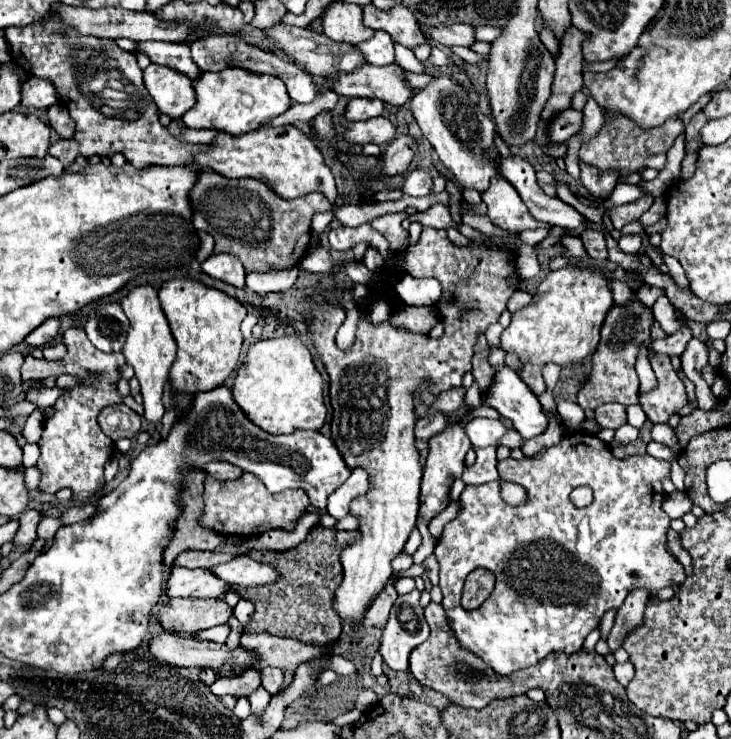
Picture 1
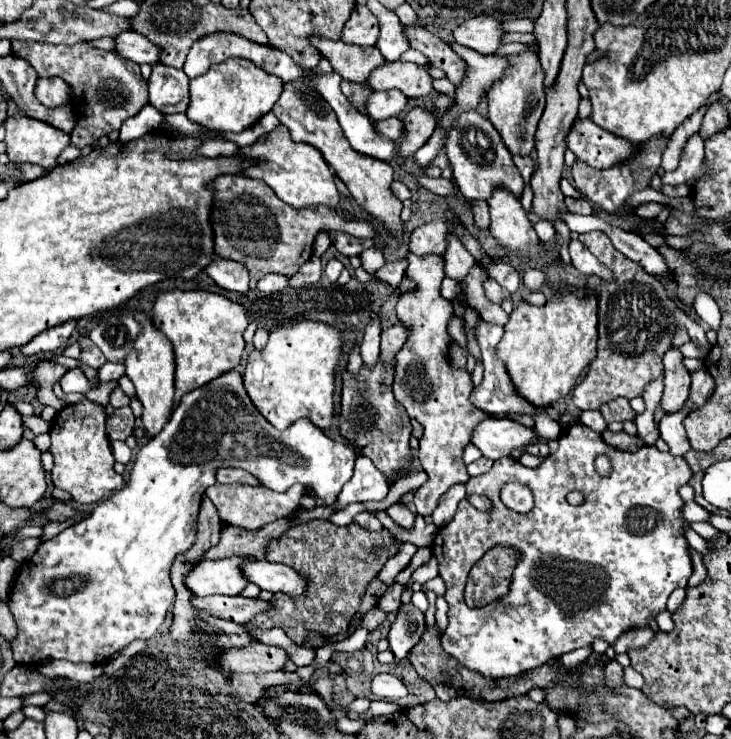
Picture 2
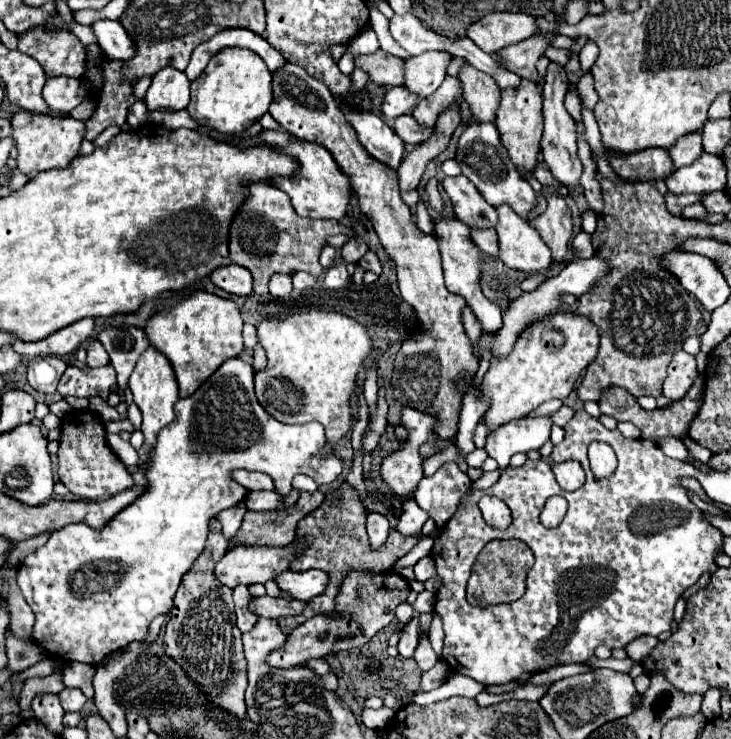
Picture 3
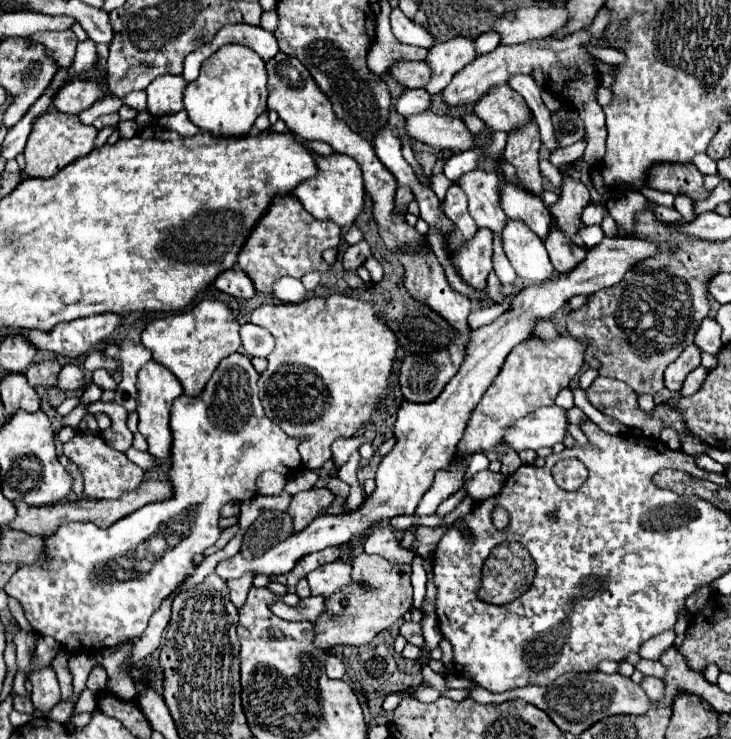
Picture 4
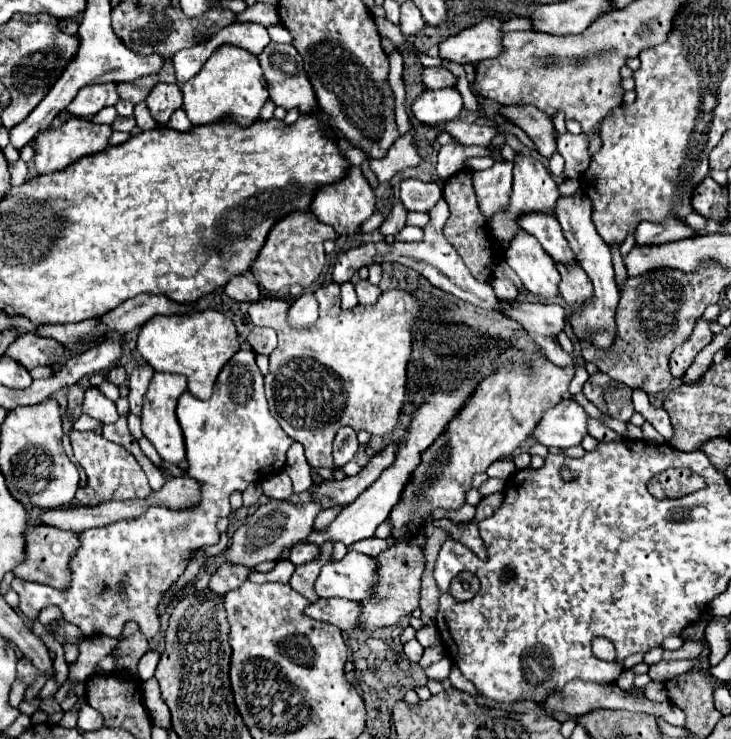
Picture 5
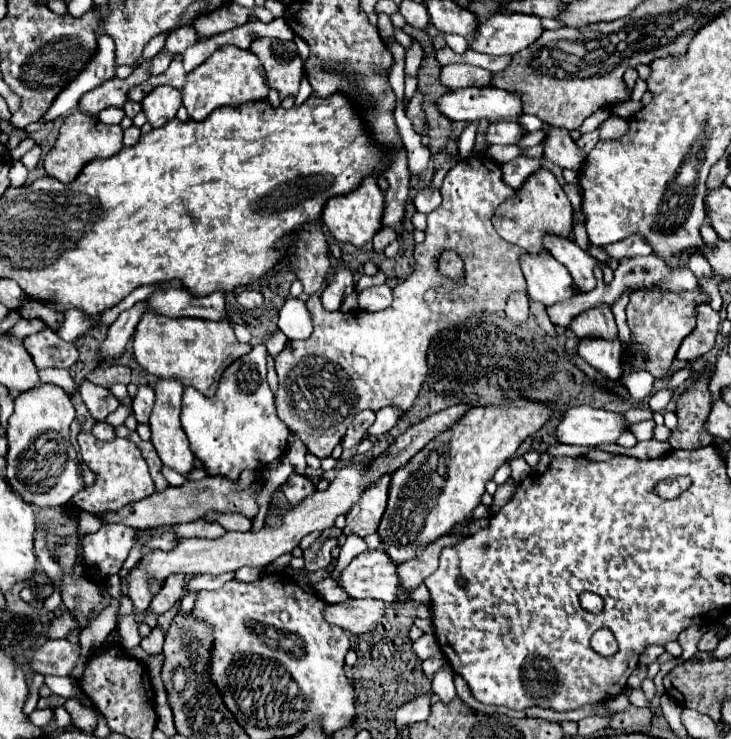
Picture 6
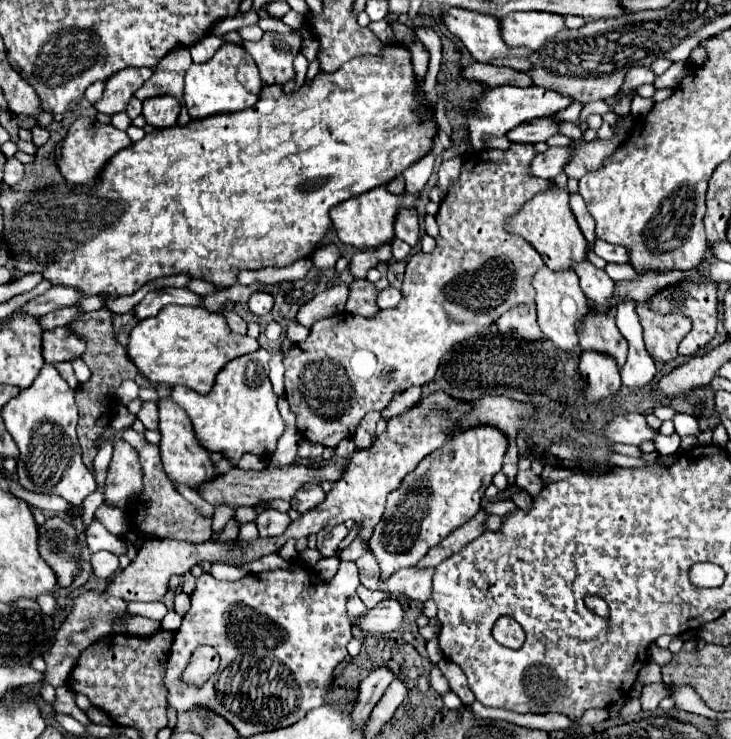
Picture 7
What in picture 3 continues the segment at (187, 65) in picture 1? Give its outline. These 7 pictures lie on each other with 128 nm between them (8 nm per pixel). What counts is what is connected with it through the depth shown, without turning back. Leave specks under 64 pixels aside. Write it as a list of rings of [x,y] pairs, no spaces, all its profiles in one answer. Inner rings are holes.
[[[98,20],[92,24],[94,34],[98,36],[98,46],[108,58],[130,60],[136,56],[136,44],[116,20]]]

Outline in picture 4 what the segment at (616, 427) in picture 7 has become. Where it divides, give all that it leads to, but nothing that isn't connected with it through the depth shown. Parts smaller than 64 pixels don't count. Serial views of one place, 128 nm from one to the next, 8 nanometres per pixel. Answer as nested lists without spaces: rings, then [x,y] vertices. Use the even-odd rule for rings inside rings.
[[[560,406],[540,408],[512,424],[502,444],[522,452],[522,450],[538,450],[552,448],[556,442],[562,442],[566,436],[566,410]]]

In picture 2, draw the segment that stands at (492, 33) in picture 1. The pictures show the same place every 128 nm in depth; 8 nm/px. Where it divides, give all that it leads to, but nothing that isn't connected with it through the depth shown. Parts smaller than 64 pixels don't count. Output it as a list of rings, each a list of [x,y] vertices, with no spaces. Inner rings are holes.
[[[510,20],[502,24],[504,32],[532,32],[534,30],[534,22],[532,20]]]

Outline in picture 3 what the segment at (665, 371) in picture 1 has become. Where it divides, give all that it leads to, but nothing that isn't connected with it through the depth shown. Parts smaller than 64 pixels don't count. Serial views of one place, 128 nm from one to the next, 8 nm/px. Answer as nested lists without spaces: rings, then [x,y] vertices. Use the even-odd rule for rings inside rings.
[[[678,350],[676,356],[672,356],[672,362],[668,366],[668,376],[664,380],[664,396],[672,402],[682,400],[684,394],[690,390],[692,382],[696,380],[696,358],[686,354],[684,350]]]

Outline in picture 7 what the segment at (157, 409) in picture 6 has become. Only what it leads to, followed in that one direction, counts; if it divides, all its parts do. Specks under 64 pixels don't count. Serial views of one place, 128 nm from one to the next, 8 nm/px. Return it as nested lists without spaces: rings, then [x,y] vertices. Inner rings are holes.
[[[168,396],[158,402],[158,432],[160,432],[160,456],[164,462],[164,470],[168,478],[174,484],[186,484],[190,488],[198,488],[200,484],[208,482],[214,478],[214,466],[210,462],[210,452],[204,452],[200,444],[196,444],[196,438],[192,436],[192,424],[188,424],[186,412]]]

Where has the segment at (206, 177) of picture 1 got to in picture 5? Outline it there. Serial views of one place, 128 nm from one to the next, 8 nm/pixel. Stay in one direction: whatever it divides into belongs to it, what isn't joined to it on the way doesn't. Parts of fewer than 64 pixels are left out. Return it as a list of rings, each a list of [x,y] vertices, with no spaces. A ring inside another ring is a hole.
[[[294,210],[292,214],[284,216],[284,220],[280,220],[280,224],[272,228],[272,232],[268,232],[264,246],[260,248],[256,260],[250,266],[250,272],[256,276],[260,288],[264,288],[266,292],[278,292],[280,288],[292,284],[300,284],[302,288],[308,290],[318,282],[318,276],[326,264],[322,244],[326,240],[336,238],[338,234],[334,232],[334,228],[318,222],[310,210],[308,212]]]

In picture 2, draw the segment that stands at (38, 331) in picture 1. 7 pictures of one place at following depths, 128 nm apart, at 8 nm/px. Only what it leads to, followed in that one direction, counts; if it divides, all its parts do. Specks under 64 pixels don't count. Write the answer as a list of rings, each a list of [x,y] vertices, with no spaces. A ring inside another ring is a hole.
[[[70,320],[70,322],[64,322],[64,324],[58,324],[58,326],[52,326],[44,332],[40,332],[38,336],[34,336],[26,346],[22,346],[22,354],[26,356],[44,356],[44,354],[50,354],[50,352],[60,352],[66,348],[68,344],[68,338],[70,334],[74,332],[76,328],[76,322]]]

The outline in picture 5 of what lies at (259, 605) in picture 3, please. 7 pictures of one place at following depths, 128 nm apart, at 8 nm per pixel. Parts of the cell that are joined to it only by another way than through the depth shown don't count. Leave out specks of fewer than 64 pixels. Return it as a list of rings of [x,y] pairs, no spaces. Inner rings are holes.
[[[318,598],[304,610],[304,614],[320,622],[334,624],[340,630],[348,630],[356,628],[356,620],[360,616],[360,604],[344,598]]]

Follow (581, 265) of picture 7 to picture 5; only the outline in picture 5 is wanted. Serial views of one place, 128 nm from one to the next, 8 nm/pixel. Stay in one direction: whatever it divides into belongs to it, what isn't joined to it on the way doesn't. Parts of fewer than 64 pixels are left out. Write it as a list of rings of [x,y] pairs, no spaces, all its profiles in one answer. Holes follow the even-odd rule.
[[[528,212],[524,216],[518,216],[518,226],[536,236],[536,240],[542,244],[542,248],[560,264],[576,264],[576,258],[572,252],[568,252],[568,244],[560,232],[560,224],[556,224],[556,218],[552,214],[540,214],[540,212]]]

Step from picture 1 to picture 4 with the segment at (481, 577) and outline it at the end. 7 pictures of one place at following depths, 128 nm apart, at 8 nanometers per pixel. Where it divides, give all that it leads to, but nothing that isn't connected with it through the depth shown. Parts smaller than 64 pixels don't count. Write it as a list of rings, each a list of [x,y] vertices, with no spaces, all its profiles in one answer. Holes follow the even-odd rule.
[[[518,542],[498,544],[482,566],[482,584],[478,588],[480,600],[484,600],[488,604],[508,604],[512,600],[516,600],[530,588],[532,578],[534,578],[534,568],[536,568],[534,560],[532,560],[532,556],[528,556],[528,550],[522,544],[518,544]]]

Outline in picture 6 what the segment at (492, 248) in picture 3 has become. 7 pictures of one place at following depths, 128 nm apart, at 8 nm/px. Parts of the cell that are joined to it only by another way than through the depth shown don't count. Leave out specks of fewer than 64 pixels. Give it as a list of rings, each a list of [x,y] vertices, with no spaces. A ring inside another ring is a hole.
[[[512,292],[508,296],[506,316],[516,324],[524,324],[528,320],[528,316],[530,316],[530,312],[528,312],[528,296],[524,292]]]

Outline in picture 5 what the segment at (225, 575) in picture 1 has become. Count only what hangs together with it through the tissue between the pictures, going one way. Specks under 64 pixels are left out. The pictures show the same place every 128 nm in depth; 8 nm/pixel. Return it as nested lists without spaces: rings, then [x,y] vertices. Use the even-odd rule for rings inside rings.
[[[348,552],[340,562],[326,562],[316,578],[316,594],[320,598],[346,598],[346,600],[364,600],[370,590],[376,586],[374,560],[360,552]]]

